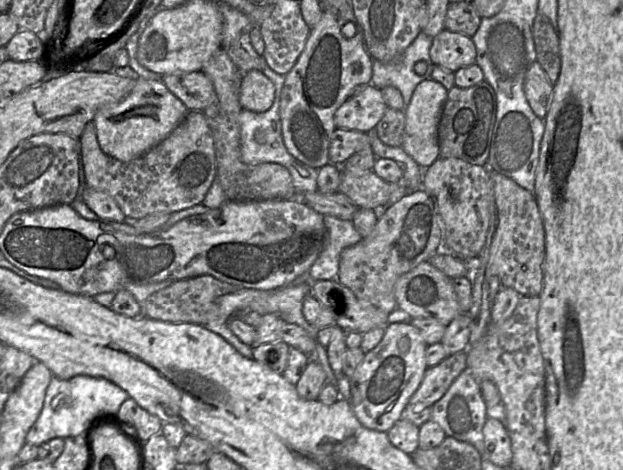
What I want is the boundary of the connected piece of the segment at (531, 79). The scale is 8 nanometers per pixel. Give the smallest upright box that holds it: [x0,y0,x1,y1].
[524,60,553,120]

